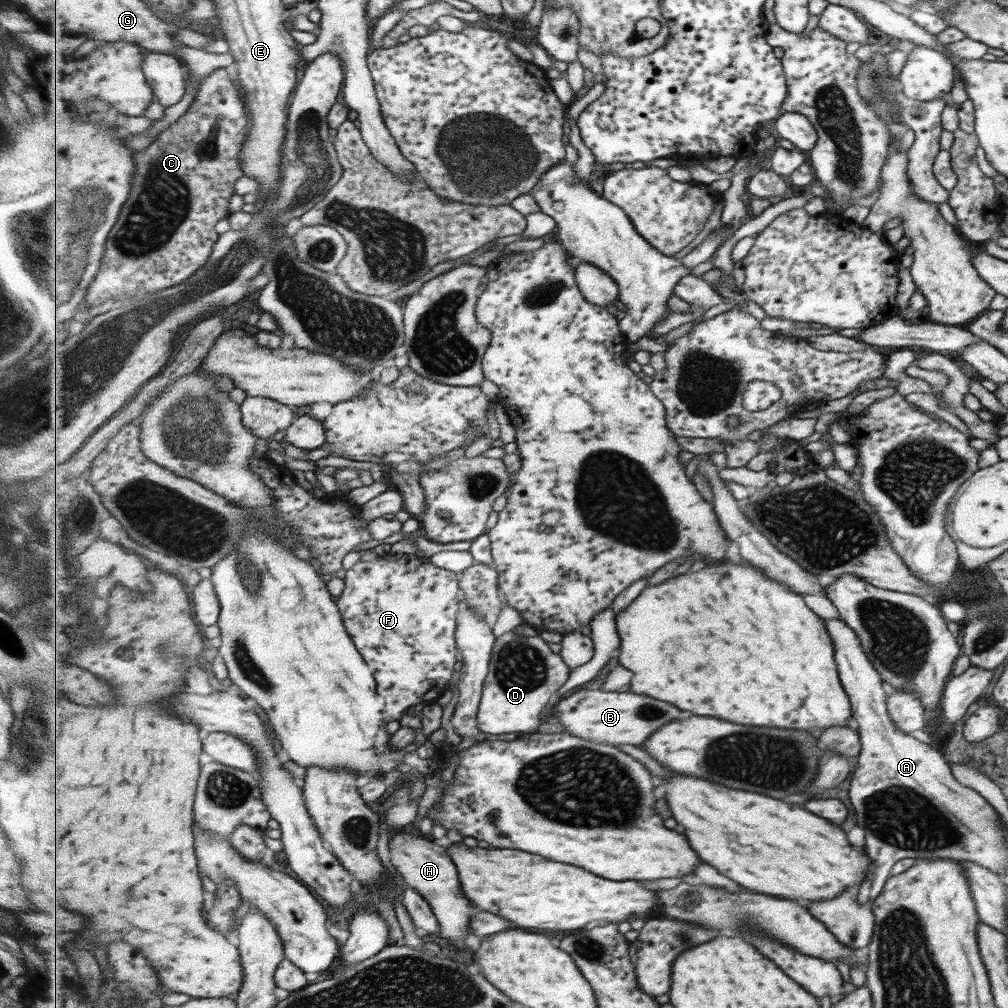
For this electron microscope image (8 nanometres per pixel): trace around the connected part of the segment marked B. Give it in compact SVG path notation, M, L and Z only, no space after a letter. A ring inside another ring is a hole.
M581 690L565 700L559 702L553 716L565 726L565 730L573 736L581 736L585 740L593 740L599 744L641 744L645 742L655 730L661 726L677 720L687 718L683 710L669 702L661 702L643 694L633 692L605 692L605 690ZM563 706L563 716L561 716Z

